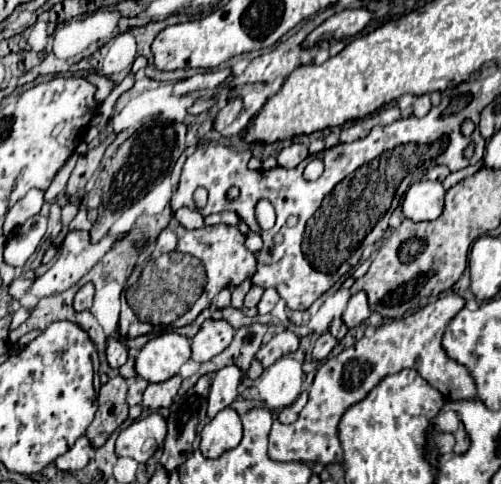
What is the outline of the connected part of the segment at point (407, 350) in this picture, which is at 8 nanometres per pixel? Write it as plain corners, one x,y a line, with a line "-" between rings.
447,294
413,314
379,326
373,336
363,336
359,342
345,348
335,358
325,360
317,368
313,386
309,390
309,402
301,410
299,418
293,424
281,424
279,420
273,422
273,428
269,432
269,458
277,462
319,462
323,466
341,462
343,450
337,438
337,424
343,412
361,402
385,376
397,374
405,368
417,370
447,400
475,398
477,388
469,370
449,358
441,346
447,324
461,308
465,308
465,300
457,294

